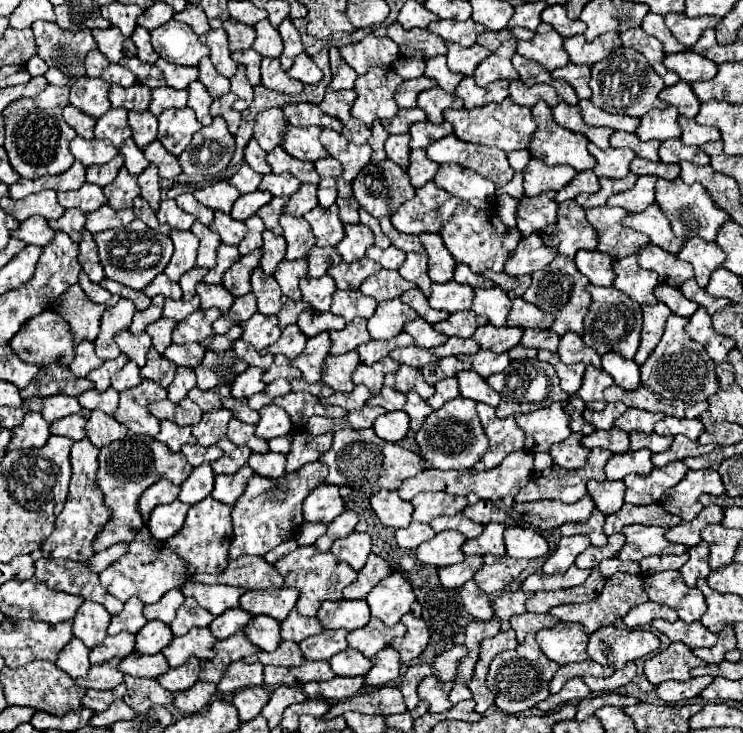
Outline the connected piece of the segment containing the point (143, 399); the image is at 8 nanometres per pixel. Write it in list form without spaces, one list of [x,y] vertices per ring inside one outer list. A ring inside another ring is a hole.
[[[143,381],[141,385],[121,393],[119,405],[113,417],[127,427],[127,435],[151,435],[159,433],[159,421],[147,411],[151,401],[161,401],[167,391],[153,381]]]

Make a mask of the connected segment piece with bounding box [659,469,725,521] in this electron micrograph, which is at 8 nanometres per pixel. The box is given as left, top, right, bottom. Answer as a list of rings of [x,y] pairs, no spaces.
[[[699,469],[699,471],[687,471],[683,481],[669,487],[659,501],[661,507],[665,507],[669,513],[679,515],[683,521],[693,521],[703,505],[699,503],[699,495],[723,495],[725,487],[721,483],[721,477],[717,469]]]

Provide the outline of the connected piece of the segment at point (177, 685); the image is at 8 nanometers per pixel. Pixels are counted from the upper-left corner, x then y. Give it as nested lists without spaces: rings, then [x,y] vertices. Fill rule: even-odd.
[[[191,657],[185,665],[177,669],[169,669],[165,675],[157,677],[159,685],[169,691],[185,691],[199,679],[199,659]]]

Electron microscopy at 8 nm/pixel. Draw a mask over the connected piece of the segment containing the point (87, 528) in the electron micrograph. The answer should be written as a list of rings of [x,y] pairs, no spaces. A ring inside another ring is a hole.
[[[81,439],[81,441],[73,443],[73,447],[71,447],[73,475],[71,475],[71,483],[69,483],[69,495],[67,495],[65,507],[59,513],[59,519],[55,523],[55,531],[47,537],[47,541],[41,547],[43,557],[87,561],[93,555],[93,549],[91,549],[93,537],[103,529],[103,525],[109,519],[109,509],[103,505],[103,495],[99,491],[97,479],[95,479],[97,455],[99,455],[99,449],[89,439]]]

